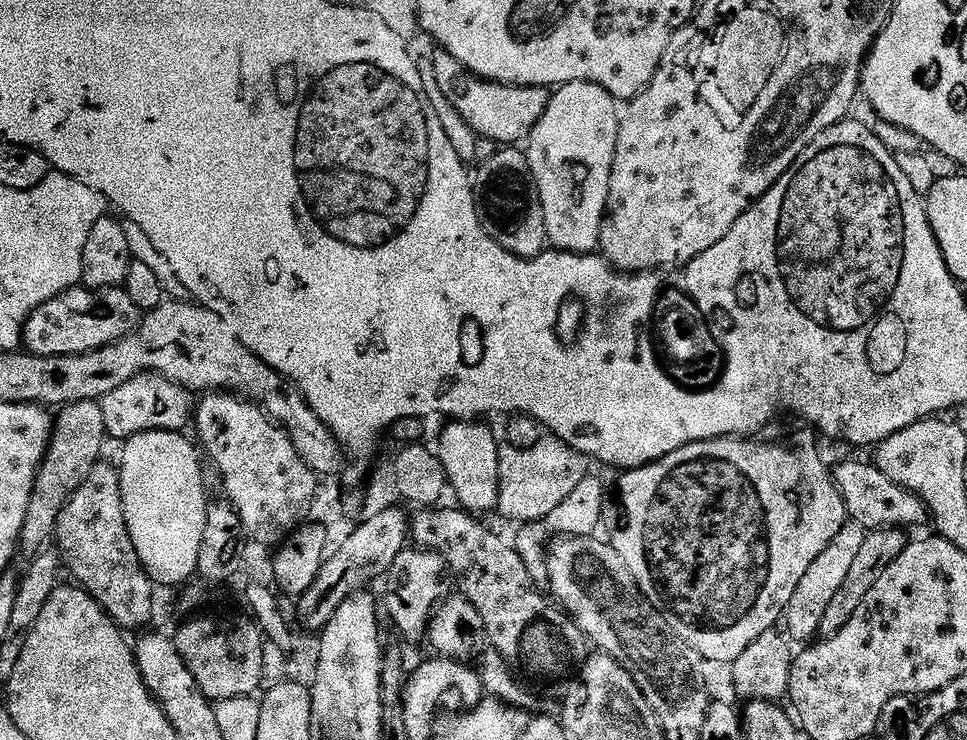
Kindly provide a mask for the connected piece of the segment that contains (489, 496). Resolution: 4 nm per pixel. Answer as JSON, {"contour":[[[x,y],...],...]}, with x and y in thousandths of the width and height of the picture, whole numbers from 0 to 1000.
{"contour":[[[464,569],[455,586],[451,612],[475,682],[487,695],[509,692],[517,661],[517,597],[499,569]]]}

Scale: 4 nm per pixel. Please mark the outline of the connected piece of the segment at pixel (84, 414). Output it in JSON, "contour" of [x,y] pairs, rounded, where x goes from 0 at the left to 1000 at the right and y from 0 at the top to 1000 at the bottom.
{"contour":[[[86,541],[83,545],[67,547],[57,564],[54,591],[50,608],[37,639],[36,657],[32,668],[31,684],[21,718],[20,742],[26,755],[32,757],[40,750],[43,736],[57,723],[59,701],[69,681],[71,672],[87,654],[87,649],[102,626],[102,616],[112,588],[109,581],[107,547],[98,541]]]}

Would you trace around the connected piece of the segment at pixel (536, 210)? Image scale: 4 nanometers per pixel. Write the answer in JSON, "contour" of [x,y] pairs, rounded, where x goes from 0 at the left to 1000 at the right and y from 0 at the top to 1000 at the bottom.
{"contour":[[[521,197],[506,216],[495,218],[496,228],[488,238],[490,278],[494,284],[496,303],[527,343],[549,349],[557,346],[565,335],[563,316],[563,291],[558,277],[558,265],[548,239],[550,231],[546,212],[537,199]]]}

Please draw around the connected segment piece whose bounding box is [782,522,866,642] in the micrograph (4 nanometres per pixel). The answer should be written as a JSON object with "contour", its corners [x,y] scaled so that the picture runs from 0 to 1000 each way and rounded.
{"contour":[[[880,705],[874,708],[871,716],[867,716],[867,727],[862,727],[862,732],[858,732],[858,738],[854,738],[854,743],[846,749],[846,754],[842,754],[842,765],[838,765],[838,770],[829,776],[829,786],[825,786],[825,797],[821,797],[821,808],[817,808],[809,834],[810,842],[812,845],[815,842],[813,858],[816,866],[836,868],[847,855],[854,819],[861,812],[862,803],[870,796],[883,754],[887,754],[887,743],[891,743],[895,723],[896,716],[890,708]]]}

